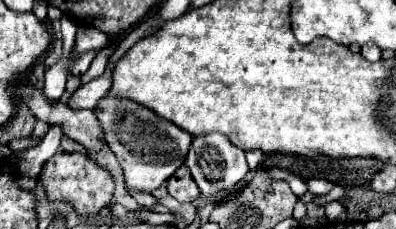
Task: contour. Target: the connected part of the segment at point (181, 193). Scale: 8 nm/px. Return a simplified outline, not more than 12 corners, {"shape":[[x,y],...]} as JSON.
{"shape":[[182,165],[166,189],[182,203],[200,195],[188,167]]}

